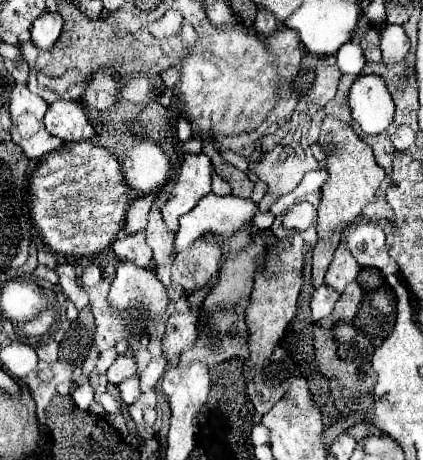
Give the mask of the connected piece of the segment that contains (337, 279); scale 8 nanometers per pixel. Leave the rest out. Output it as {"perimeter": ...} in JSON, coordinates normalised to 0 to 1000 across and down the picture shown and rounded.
{"perimeter":[[[846,470],[842,483],[832,483],[832,487],[809,504],[804,535],[794,539],[794,548],[790,548],[790,565],[780,570],[775,591],[771,591],[771,617],[785,622],[794,635],[813,635],[818,617],[837,613],[842,600],[846,600],[846,591],[842,591],[846,574],[842,574],[837,557],[823,548],[818,513],[823,513],[823,504],[827,504],[842,487],[851,487],[851,483],[889,483],[889,487],[903,491],[908,500],[927,500],[927,496],[931,496],[927,478],[884,478],[884,474],[870,474],[870,470]]]}

